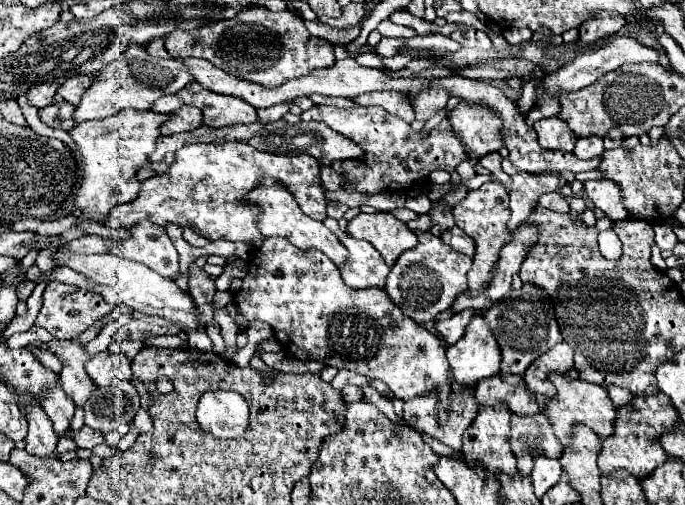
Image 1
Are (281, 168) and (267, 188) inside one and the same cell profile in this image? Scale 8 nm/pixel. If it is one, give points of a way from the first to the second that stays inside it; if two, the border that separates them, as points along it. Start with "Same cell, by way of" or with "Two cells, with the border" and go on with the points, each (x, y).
Two cells, with the border (258, 227), (258, 206), (252, 205), (245, 196), (258, 185), (262, 177), (273, 177), (276, 181), (282, 183), (294, 195), (301, 209)

